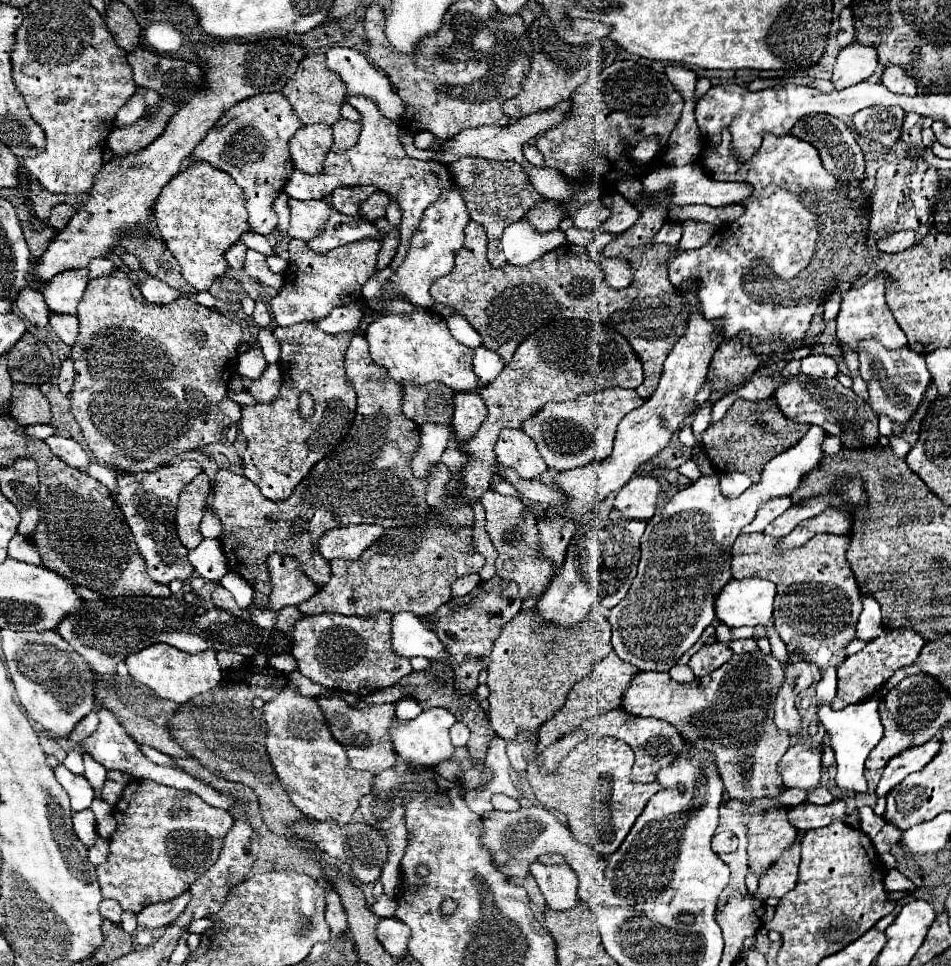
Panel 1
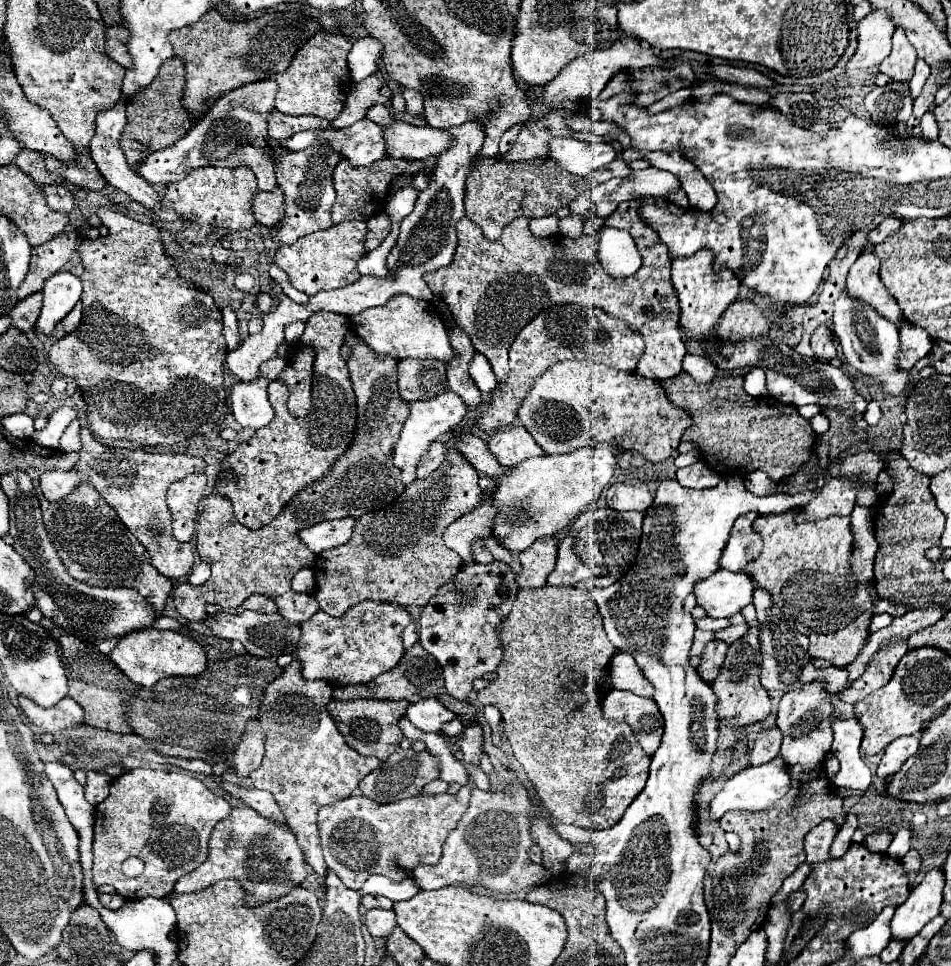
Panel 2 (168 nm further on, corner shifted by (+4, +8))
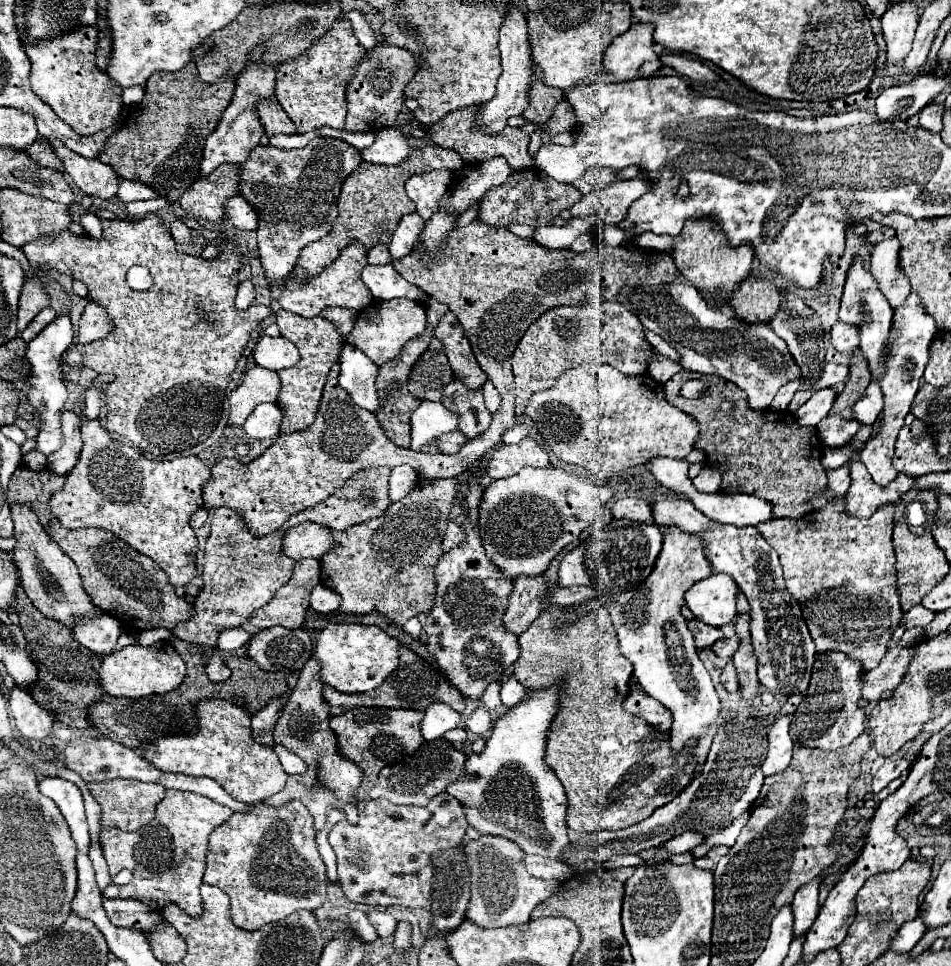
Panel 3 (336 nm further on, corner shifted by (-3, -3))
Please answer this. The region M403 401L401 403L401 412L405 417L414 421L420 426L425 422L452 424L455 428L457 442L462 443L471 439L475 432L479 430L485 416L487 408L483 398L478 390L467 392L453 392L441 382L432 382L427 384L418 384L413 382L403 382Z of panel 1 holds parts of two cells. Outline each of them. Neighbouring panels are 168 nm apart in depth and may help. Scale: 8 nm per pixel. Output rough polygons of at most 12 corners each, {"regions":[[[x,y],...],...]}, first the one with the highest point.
{"regions":[[[403,382],[401,412],[420,426],[452,424],[454,392]],[[478,390],[454,392],[457,442],[475,435],[487,416]]]}

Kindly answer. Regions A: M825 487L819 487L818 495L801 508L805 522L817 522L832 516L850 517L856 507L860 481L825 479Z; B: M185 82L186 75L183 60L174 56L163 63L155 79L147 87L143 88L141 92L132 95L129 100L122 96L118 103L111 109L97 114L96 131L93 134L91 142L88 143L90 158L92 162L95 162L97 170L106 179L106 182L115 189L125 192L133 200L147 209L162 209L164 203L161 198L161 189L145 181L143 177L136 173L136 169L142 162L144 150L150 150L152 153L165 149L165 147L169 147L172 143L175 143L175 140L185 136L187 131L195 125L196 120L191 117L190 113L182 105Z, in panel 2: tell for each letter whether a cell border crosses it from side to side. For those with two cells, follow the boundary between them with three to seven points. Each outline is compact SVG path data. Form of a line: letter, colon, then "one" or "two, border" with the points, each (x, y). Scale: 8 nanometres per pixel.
A: one
B: two, border (128, 100), (125, 103), (125, 123), (118, 139), (118, 145), (126, 161), (135, 169)

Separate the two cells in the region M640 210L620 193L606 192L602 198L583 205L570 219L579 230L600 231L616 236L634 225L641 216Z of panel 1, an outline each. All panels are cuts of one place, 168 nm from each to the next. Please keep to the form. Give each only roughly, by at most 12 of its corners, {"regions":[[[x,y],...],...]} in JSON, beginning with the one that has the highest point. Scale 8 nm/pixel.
{"regions":[[[616,191],[603,193],[612,215],[600,232],[620,235],[641,209]],[[602,198],[583,205],[570,219],[579,230],[599,231],[611,209]]]}

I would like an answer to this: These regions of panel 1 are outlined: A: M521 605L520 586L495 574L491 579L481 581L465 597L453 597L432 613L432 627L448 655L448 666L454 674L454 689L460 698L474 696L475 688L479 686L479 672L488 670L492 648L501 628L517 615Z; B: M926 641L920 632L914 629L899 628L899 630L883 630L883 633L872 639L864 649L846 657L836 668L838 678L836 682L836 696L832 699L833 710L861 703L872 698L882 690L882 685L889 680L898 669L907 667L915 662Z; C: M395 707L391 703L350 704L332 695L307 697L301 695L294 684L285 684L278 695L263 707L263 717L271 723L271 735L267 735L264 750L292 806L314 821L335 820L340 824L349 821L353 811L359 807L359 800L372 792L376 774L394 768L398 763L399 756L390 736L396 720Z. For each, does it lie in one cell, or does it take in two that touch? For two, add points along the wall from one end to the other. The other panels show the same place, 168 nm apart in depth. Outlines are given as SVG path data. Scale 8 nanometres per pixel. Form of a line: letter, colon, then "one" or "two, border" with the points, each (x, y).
A: one
B: one
C: two, border (321, 697), (317, 704), (324, 721), (346, 752), (349, 764), (376, 773)

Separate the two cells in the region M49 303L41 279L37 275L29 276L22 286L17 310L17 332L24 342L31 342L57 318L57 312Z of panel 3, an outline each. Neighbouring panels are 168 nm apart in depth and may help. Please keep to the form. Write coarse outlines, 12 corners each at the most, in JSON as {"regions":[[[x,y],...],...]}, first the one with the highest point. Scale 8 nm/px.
{"regions":[[[37,275],[25,280],[17,310],[22,333],[50,298]],[[44,308],[30,321],[19,338],[31,342],[57,318],[53,308]]]}

